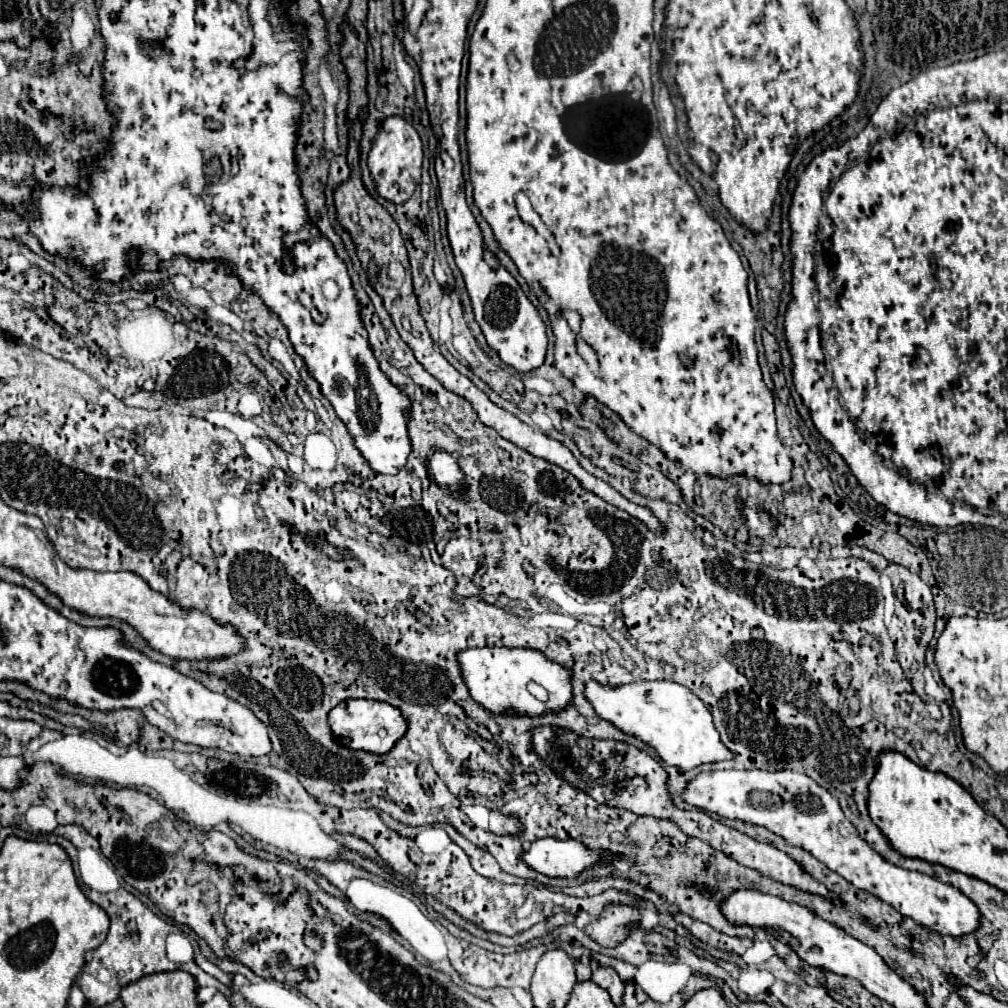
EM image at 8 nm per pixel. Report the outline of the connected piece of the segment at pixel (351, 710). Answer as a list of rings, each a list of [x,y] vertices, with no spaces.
[[[347,699],[331,709],[329,729],[331,729],[331,735],[349,749],[383,755],[391,751],[391,747],[405,735],[407,723],[401,717],[401,711],[389,703],[379,703],[369,699]]]

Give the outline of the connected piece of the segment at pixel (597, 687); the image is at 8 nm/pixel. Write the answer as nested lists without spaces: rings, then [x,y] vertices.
[[[587,681],[585,697],[601,719],[607,719],[619,731],[633,735],[645,745],[653,747],[665,765],[689,771],[703,763],[715,763],[733,757],[733,753],[721,743],[709,709],[683,685],[673,681],[637,681],[609,687],[601,685],[599,681]]]

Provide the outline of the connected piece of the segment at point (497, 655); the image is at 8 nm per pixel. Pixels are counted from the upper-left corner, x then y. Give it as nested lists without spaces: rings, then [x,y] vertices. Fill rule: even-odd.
[[[481,647],[481,649],[465,649],[463,653],[457,653],[457,661],[463,673],[463,681],[469,689],[469,695],[481,703],[485,709],[493,711],[493,713],[505,713],[507,709],[515,709],[519,713],[527,713],[527,715],[541,715],[545,711],[561,711],[563,707],[567,707],[571,703],[571,671],[565,669],[563,665],[557,665],[553,661],[549,661],[541,651],[533,651],[533,649],[509,649],[509,647]],[[535,681],[539,685],[543,685],[549,691],[549,701],[541,703],[537,701],[529,691],[527,691],[527,683]]]

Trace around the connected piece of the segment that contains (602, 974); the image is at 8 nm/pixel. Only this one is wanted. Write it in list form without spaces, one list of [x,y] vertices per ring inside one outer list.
[[[597,967],[593,971],[591,981],[597,983],[601,989],[605,989],[611,995],[611,1001],[617,1007],[621,1005],[621,997],[623,997],[623,991],[625,991],[625,983],[619,979],[619,975],[613,969],[609,969],[609,967]]]

